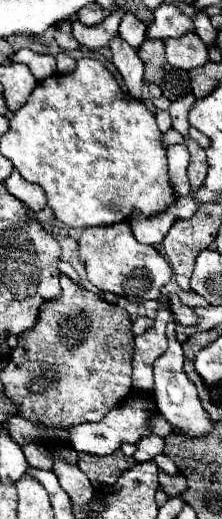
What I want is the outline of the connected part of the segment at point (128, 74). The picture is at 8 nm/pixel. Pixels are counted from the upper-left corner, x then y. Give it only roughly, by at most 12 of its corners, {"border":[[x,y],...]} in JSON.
{"border":[[116,34],[112,62],[128,94],[142,98],[144,64],[136,50]]}

